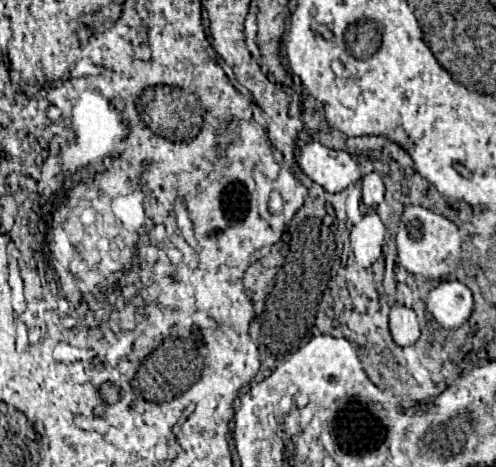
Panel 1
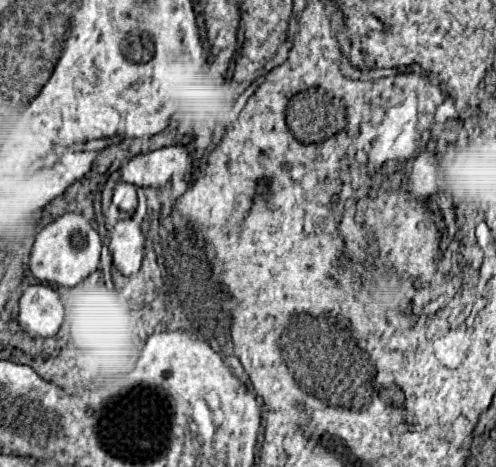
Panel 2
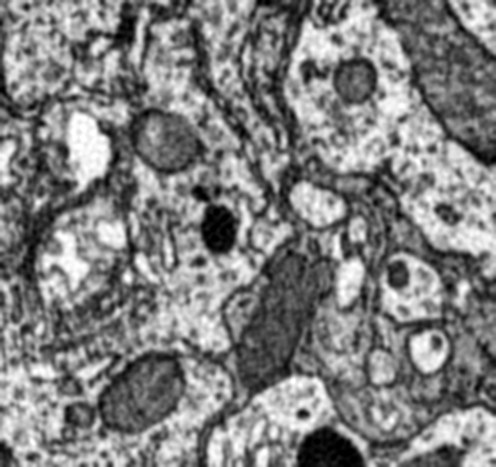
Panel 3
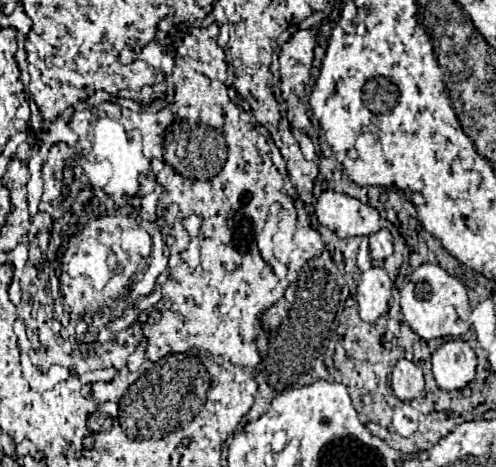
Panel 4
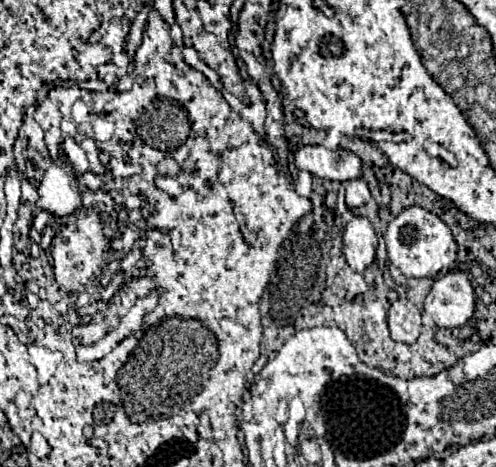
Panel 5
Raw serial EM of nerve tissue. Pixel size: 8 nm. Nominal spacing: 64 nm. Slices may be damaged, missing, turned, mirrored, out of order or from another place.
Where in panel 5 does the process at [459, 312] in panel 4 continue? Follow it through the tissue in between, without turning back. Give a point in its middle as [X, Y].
[420, 245]

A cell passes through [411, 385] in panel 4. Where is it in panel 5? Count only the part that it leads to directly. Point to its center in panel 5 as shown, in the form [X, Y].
[404, 318]

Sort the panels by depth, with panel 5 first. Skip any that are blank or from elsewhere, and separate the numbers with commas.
5, 2, 4, 3, 1

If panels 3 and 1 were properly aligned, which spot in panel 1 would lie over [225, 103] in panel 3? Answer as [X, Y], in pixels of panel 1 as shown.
[233, 72]

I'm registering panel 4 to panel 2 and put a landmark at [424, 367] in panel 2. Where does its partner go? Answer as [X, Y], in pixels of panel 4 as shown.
[68, 393]

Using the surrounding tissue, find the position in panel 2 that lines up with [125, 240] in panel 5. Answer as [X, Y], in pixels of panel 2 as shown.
[360, 229]

